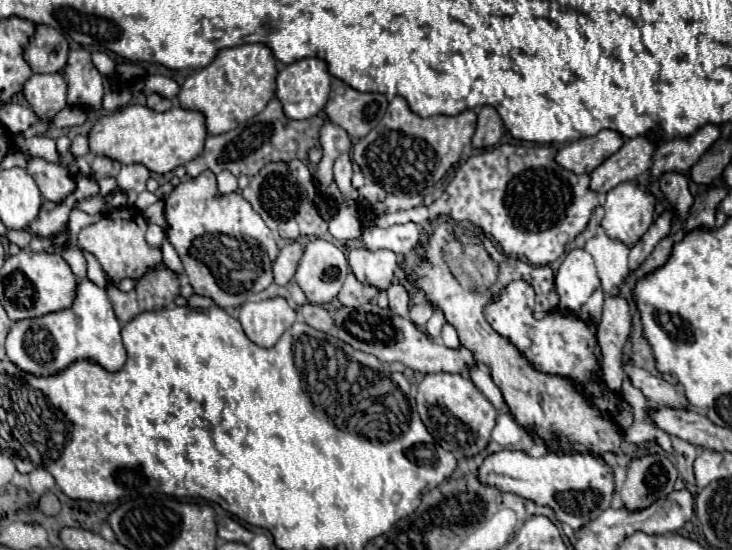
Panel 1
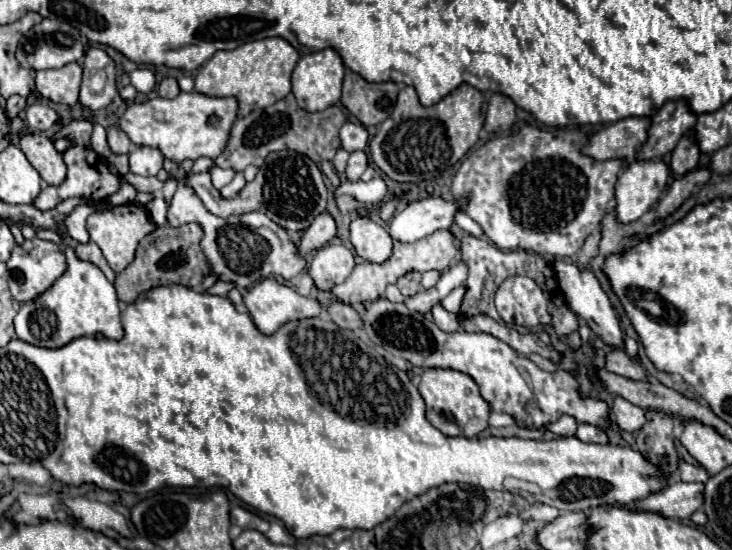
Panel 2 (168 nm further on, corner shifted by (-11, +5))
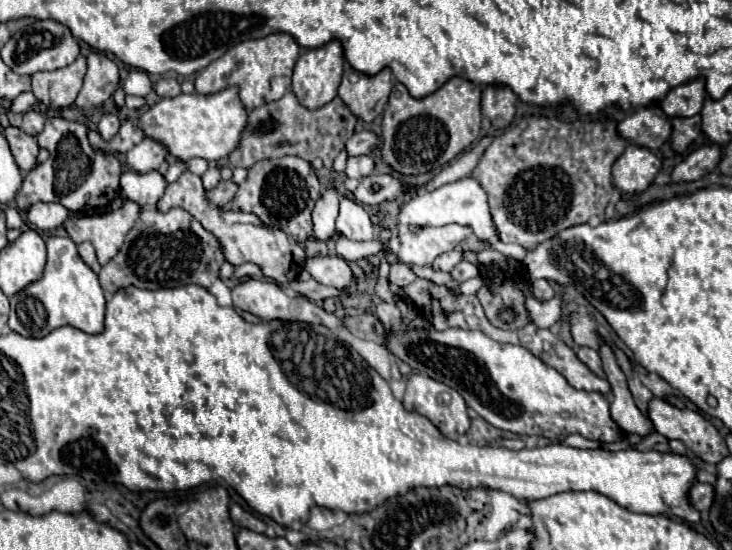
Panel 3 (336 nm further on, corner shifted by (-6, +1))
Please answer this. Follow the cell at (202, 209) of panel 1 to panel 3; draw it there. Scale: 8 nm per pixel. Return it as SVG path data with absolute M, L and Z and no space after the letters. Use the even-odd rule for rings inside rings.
M185 171L175 183L167 185L165 195L157 201L157 209L159 211L167 211L173 207L181 207L187 209L207 231L215 233L215 237L221 241L223 245L223 253L225 259L239 267L243 263L257 263L261 267L261 271L271 277L273 281L277 281L279 285L289 283L291 279L297 277L297 267L293 267L293 251L291 251L291 243L287 239L287 235L281 229L275 227L257 227L253 225L253 221L249 221L249 217L255 217L251 213L243 213L243 211L224 211L223 206L226 202L231 201L237 192L238 186L232 182L221 181L215 189L207 191L201 185L201 177L193 175L191 171Z

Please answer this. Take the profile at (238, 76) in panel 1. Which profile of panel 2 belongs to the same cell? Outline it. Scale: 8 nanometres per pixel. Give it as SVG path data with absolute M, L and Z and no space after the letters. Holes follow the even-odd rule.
M282 37L244 43L232 51L216 51L194 77L194 91L208 97L236 97L238 117L246 117L254 109L274 105L290 93L290 75L300 53Z

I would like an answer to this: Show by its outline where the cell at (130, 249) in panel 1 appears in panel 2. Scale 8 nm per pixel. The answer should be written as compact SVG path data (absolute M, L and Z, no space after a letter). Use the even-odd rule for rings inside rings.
M128 203L128 205L120 205L120 207L112 207L104 213L92 213L86 221L90 239L102 249L108 265L116 271L122 273L132 261L134 261L134 253L138 249L140 239L144 239L148 233L152 233L156 229L156 225L150 221L148 211L138 205L138 203Z

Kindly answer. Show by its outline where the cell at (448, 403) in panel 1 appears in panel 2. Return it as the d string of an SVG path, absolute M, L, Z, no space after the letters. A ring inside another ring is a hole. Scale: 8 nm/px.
M426 369L422 373L422 381L418 389L426 401L426 419L446 437L474 439L478 433L482 433L488 427L490 405L480 395L480 389L470 375L454 369Z

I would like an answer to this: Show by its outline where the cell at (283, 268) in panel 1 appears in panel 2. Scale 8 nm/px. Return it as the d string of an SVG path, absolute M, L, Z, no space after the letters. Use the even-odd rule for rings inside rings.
M322 213L316 217L316 221L304 231L300 243L298 243L298 255L306 257L310 251L320 249L324 243L330 243L332 237L336 235L336 223L328 213Z

